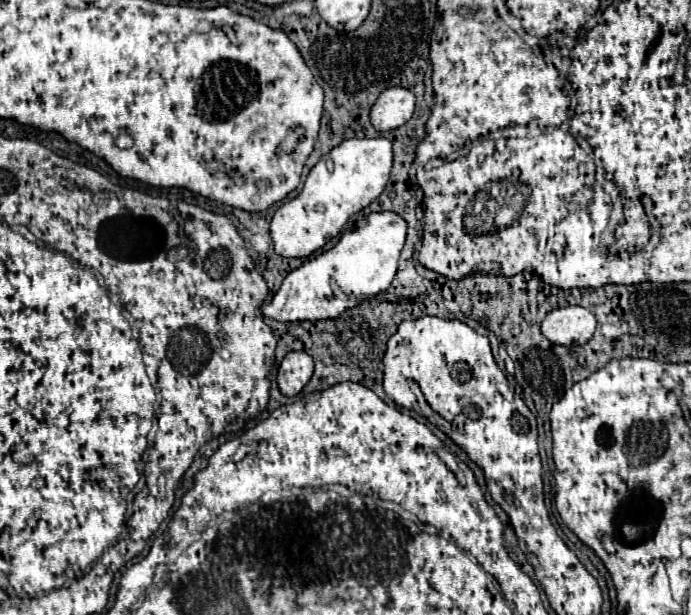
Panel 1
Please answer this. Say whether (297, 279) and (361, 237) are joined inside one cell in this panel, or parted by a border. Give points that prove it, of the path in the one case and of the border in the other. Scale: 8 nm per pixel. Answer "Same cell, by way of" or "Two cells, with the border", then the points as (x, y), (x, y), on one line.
Same cell, by way of (330, 260)

